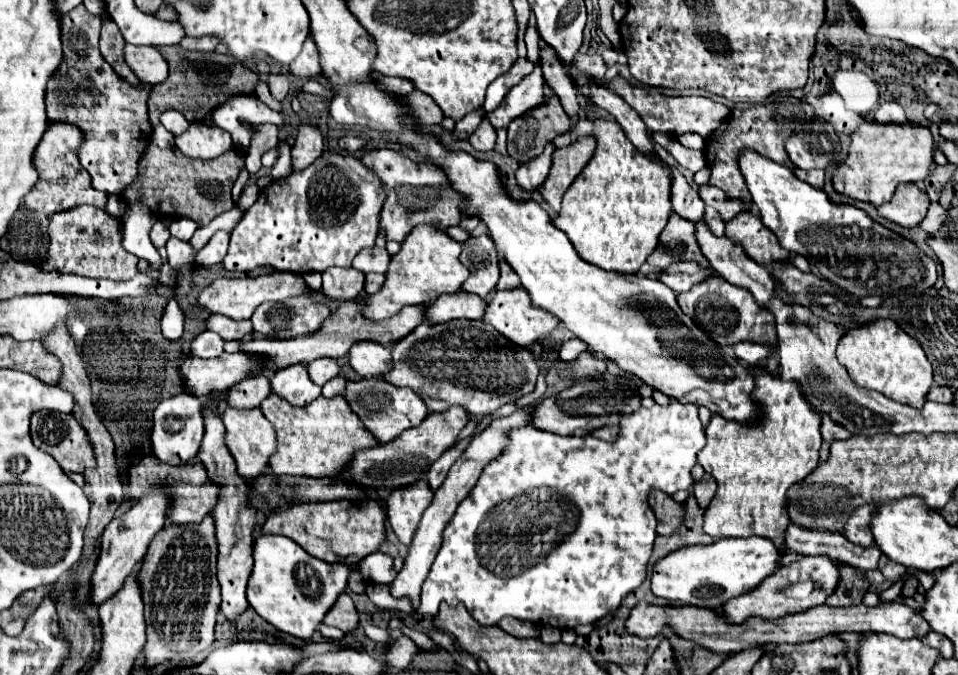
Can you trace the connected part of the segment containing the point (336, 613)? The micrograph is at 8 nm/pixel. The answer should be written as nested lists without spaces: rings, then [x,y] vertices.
[[[343,593],[339,595],[339,599],[335,601],[335,607],[325,615],[325,625],[331,625],[331,627],[339,627],[341,631],[349,633],[357,627],[357,621],[359,621],[359,615],[357,615],[357,609],[353,605],[353,599]]]

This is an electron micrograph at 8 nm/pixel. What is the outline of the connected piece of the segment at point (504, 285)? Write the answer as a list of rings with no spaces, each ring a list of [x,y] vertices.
[[[503,259],[499,261],[501,267],[501,279],[497,283],[497,289],[515,289],[519,287],[519,277],[515,275],[515,271],[511,271],[511,267],[507,267],[507,263],[503,263]]]

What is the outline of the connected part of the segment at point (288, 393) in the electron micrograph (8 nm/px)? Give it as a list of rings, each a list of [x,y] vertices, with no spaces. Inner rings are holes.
[[[291,365],[287,369],[279,369],[271,377],[271,387],[273,393],[281,395],[295,407],[303,407],[321,395],[321,387],[311,381],[305,365]]]

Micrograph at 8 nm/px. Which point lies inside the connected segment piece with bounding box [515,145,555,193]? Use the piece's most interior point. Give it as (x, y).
(530, 177)

